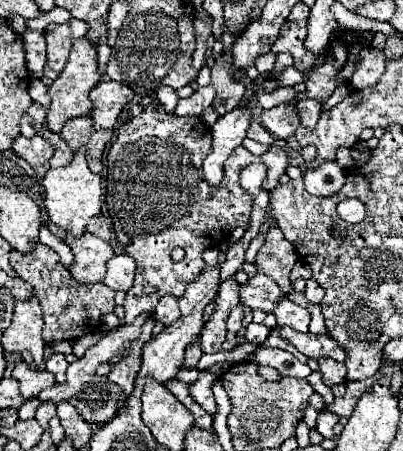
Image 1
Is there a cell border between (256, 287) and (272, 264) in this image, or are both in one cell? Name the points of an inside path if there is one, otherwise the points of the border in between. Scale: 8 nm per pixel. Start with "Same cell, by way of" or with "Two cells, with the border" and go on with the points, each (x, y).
Two cells, with the border (258, 272), (261, 272), (261, 274), (267, 275), (268, 277), (271, 277), (282, 288), (282, 291), (286, 292), (287, 294)

